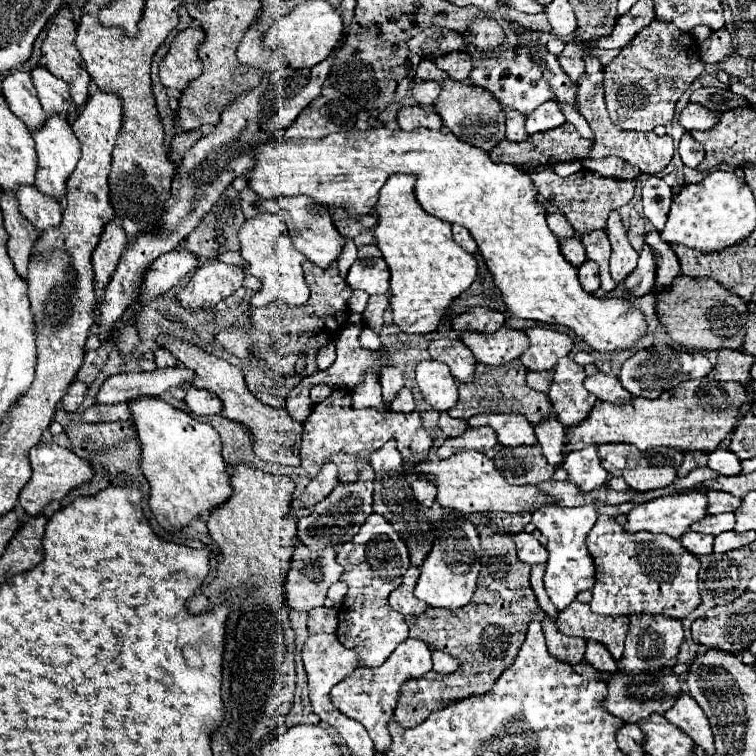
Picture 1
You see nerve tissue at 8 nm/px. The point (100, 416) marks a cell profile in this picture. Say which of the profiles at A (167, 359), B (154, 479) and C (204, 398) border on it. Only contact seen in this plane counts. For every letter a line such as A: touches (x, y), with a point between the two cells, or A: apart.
A: apart
B: touches (129, 410)
C: apart

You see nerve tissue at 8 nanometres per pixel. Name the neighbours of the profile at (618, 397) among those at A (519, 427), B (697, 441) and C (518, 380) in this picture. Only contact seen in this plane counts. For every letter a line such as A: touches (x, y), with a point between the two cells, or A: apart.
A: apart
B: touches (615, 403)
C: apart

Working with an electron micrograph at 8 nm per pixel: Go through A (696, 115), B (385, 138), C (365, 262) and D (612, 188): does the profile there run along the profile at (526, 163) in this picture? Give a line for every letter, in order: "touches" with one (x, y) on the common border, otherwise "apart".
A: apart
B: touches (506, 163)
C: apart
D: touches (539, 166)

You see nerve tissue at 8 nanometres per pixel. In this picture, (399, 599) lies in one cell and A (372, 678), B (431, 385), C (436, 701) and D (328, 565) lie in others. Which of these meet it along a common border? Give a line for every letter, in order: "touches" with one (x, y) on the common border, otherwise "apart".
A: apart
B: apart
C: touches (418, 614)
D: apart

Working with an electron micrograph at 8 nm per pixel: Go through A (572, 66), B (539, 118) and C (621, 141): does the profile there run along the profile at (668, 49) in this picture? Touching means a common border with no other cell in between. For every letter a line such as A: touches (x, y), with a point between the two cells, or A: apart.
A: apart
B: apart
C: touches (608, 112)

